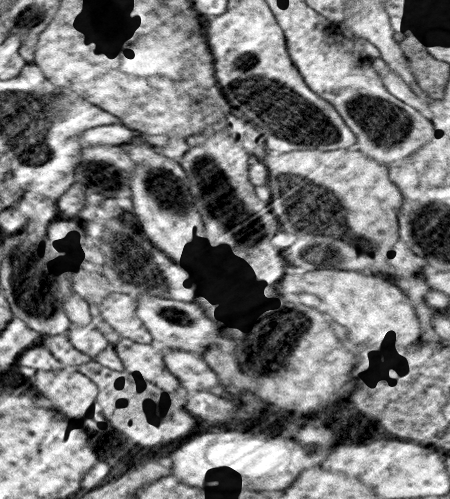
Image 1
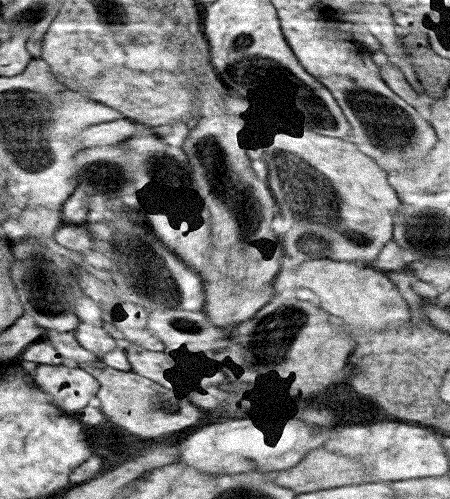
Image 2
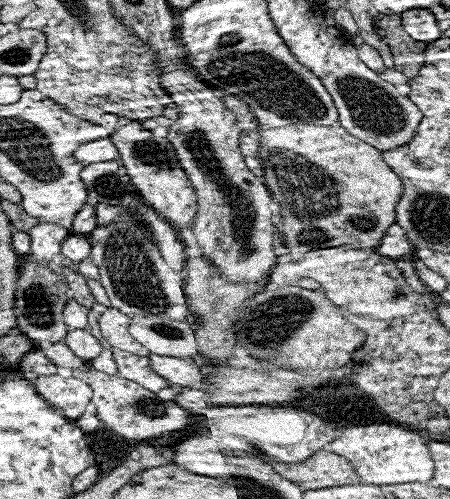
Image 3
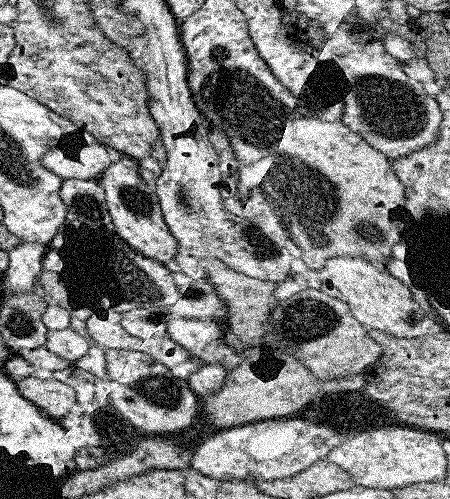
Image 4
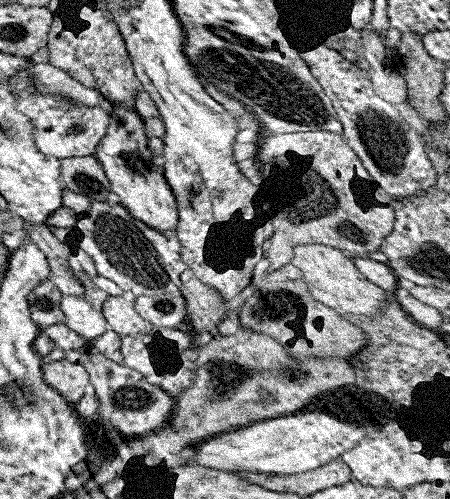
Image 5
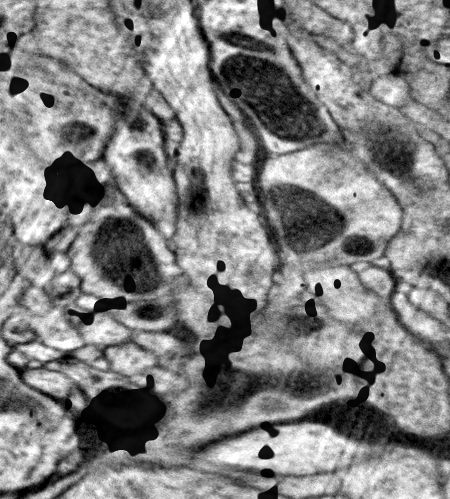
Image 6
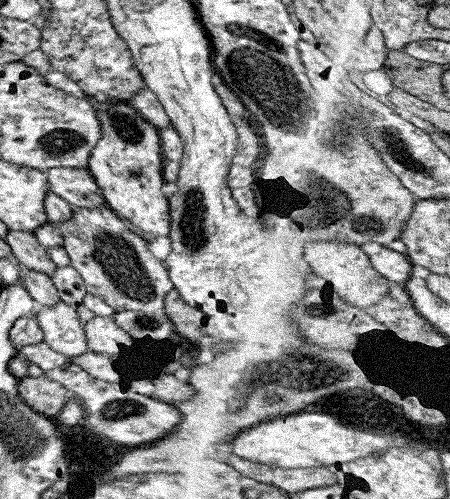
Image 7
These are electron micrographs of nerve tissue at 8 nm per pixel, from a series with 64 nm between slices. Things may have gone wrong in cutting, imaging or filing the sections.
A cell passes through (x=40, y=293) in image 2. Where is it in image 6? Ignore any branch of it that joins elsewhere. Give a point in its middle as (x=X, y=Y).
(x=16, y=331)

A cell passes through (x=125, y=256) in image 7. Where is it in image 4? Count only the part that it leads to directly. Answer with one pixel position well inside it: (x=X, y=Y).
(x=126, y=280)

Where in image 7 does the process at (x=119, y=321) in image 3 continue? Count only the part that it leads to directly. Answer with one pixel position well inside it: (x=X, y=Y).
(x=105, y=336)

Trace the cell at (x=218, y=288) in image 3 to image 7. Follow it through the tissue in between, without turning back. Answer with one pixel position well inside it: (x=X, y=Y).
(x=187, y=321)

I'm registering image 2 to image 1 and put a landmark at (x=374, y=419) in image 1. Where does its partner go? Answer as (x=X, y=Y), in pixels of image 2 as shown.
(x=373, y=401)

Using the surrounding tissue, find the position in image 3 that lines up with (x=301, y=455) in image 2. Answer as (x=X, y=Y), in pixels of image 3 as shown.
(x=309, y=451)

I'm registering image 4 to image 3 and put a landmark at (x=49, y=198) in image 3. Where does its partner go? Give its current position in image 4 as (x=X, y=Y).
(x=33, y=208)

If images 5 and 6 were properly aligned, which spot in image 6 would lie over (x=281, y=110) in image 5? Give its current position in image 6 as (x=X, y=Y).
(x=276, y=123)

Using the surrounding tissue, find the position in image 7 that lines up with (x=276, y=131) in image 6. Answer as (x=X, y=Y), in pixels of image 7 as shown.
(x=280, y=126)

